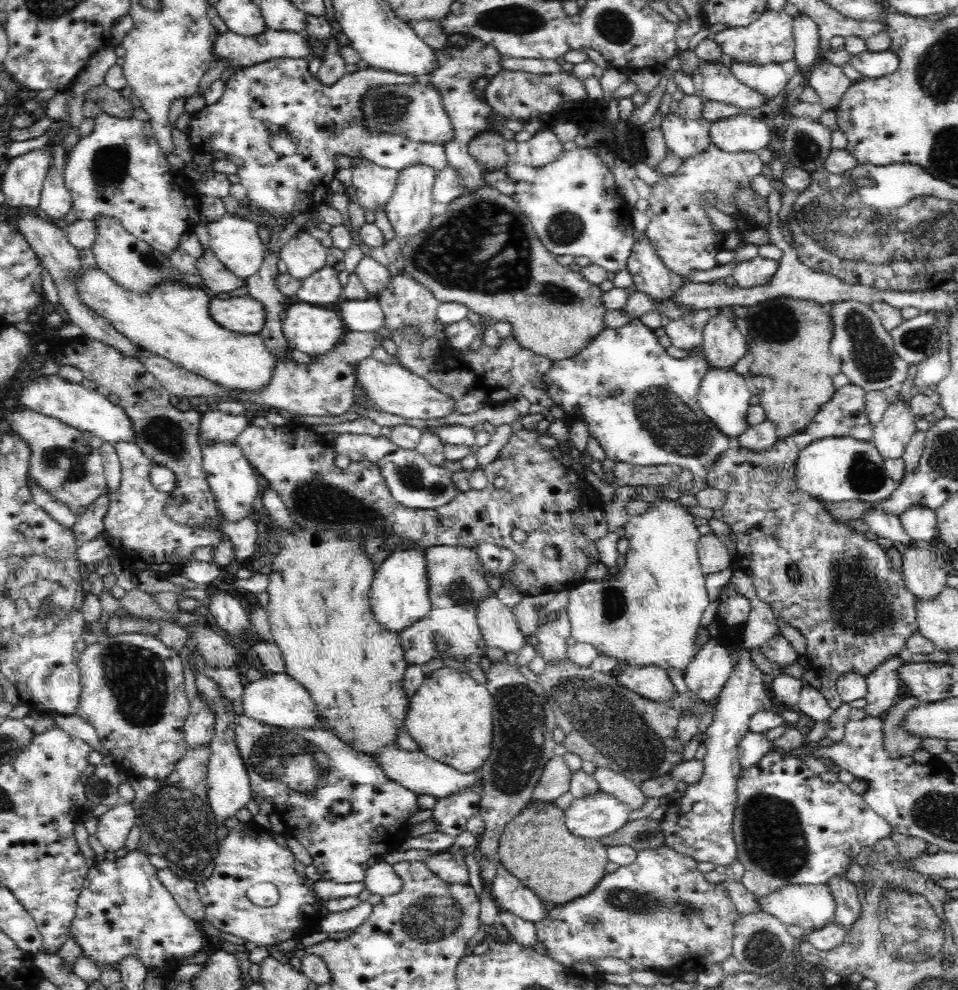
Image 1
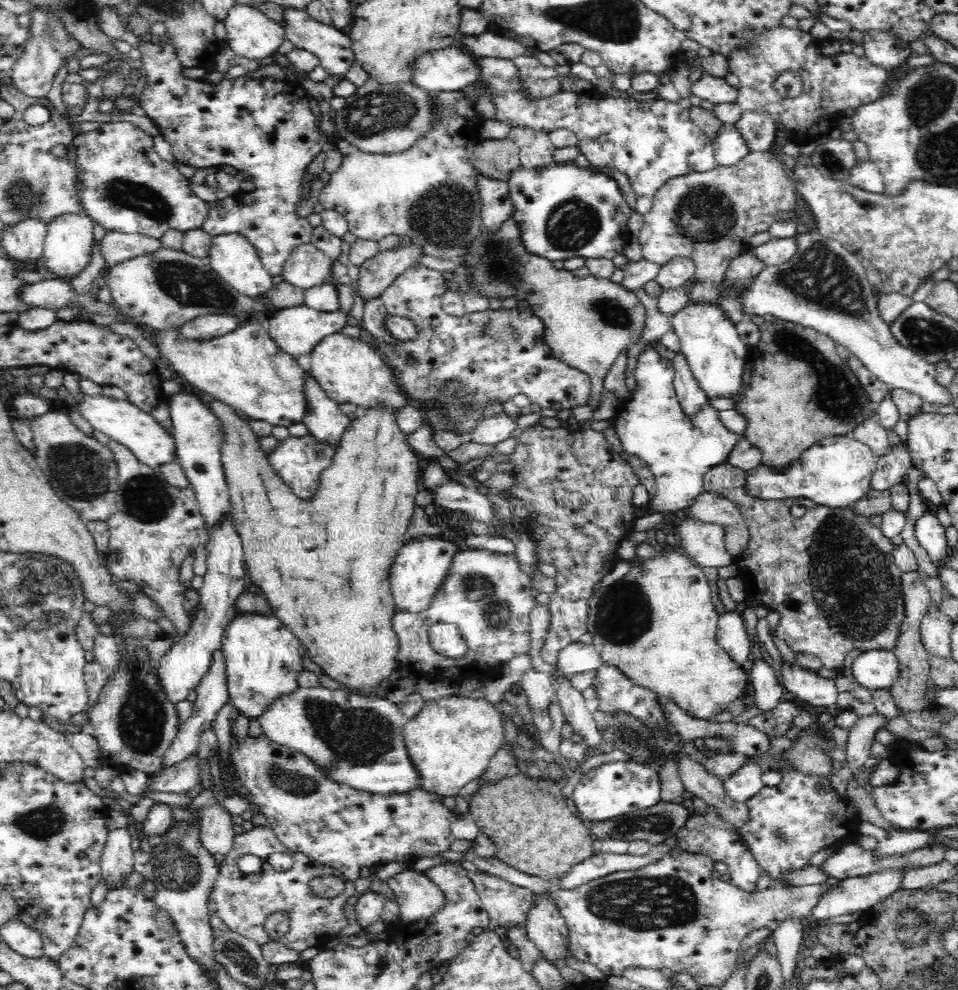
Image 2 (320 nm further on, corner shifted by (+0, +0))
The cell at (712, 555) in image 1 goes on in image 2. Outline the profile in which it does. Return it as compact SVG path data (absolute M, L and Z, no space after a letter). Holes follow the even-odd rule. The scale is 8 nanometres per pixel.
M688 518L677 530L677 547L700 567L719 569L735 562L726 550L722 525Z

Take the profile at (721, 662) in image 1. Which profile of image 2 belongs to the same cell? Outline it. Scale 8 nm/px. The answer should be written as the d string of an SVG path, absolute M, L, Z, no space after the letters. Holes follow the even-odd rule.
M725 611L719 616L716 641L735 663L742 665L748 660L750 650L752 650L752 641L748 637L741 612Z

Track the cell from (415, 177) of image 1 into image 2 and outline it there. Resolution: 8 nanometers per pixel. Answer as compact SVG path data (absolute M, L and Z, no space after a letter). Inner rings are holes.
M402 236L409 247L398 247L380 251L374 258L359 266L359 278L357 280L357 294L362 300L379 298L381 294L411 266L416 264L416 258L423 255L422 249L413 244L413 241Z

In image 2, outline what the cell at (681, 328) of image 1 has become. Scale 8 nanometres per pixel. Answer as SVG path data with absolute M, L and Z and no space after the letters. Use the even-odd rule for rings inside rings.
M679 351L671 361L675 369L673 386L676 390L678 401L682 404L682 411L686 415L696 415L707 404L706 394L699 388L691 372L686 357Z

